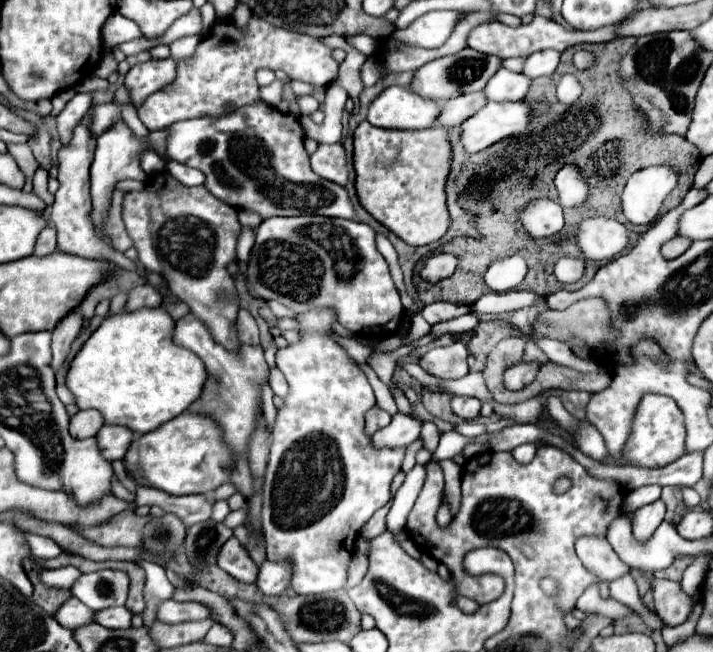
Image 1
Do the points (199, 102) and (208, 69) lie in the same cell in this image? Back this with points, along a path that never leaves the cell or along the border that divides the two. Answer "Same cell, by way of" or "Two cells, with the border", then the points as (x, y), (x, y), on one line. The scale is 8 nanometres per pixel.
Same cell, by way of (196, 81)

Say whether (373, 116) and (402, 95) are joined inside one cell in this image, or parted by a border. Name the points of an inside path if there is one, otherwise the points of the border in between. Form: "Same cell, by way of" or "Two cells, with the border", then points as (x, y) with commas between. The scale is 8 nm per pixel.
Same cell, by way of (385, 100)

